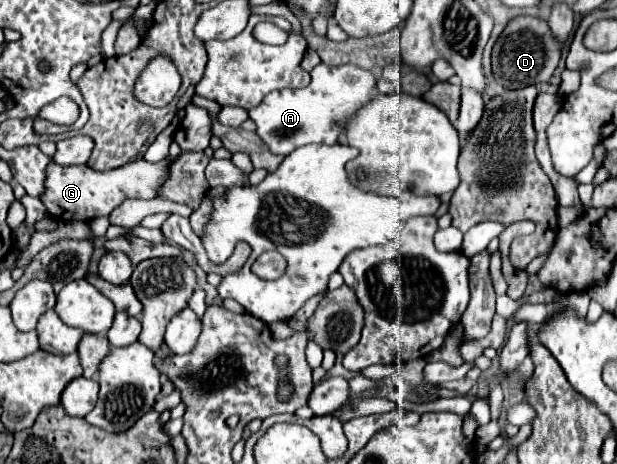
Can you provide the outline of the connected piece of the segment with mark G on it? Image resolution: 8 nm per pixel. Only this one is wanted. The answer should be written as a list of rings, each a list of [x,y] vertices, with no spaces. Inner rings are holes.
[[[144,159],[128,163],[110,171],[94,171],[88,165],[62,167],[56,161],[50,161],[46,167],[46,181],[42,203],[56,221],[92,221],[96,217],[108,215],[126,199],[154,199],[156,189],[162,183],[168,169],[168,159],[162,163],[148,163]]]

